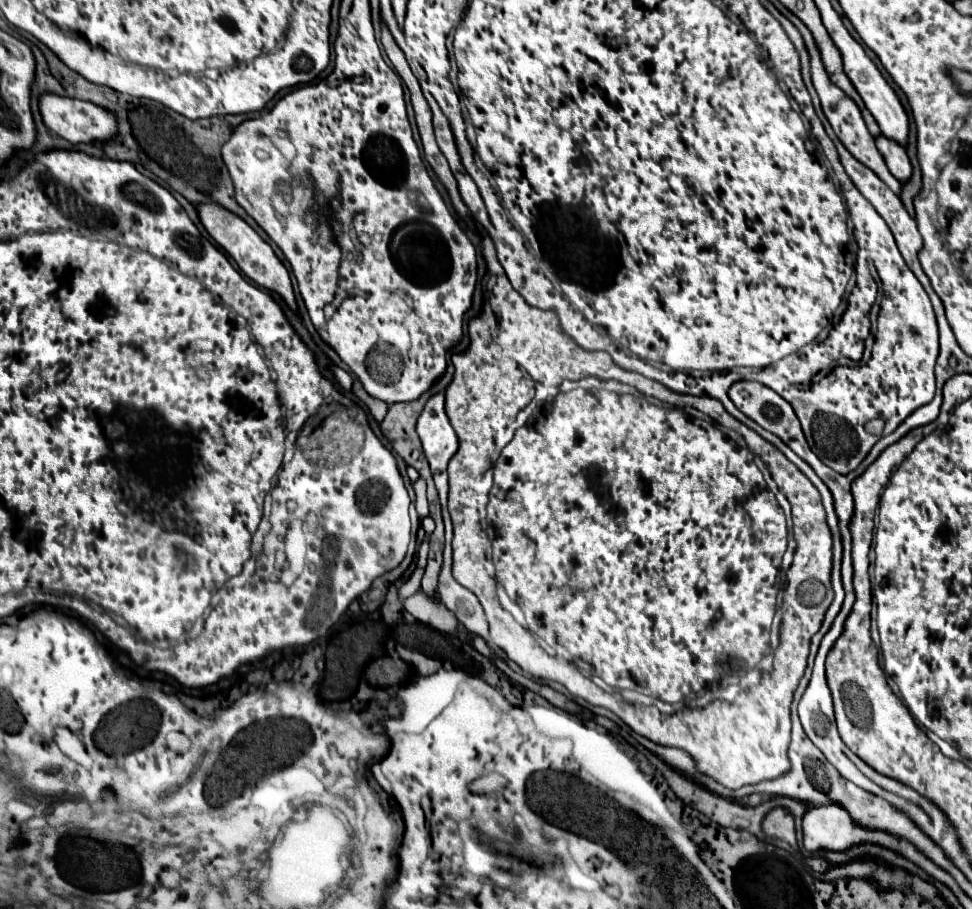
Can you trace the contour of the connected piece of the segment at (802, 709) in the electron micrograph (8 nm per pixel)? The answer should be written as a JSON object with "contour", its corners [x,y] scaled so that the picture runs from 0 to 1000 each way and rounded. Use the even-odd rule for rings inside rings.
{"contour":[[[858,685],[858,692],[856,692],[854,696],[850,696],[848,703],[846,703],[846,707],[844,707],[844,714],[842,714],[842,721],[840,721],[840,729],[837,729],[837,738],[835,738],[835,747],[833,747],[833,751],[831,751],[831,756],[829,756],[827,765],[825,765],[825,769],[823,769],[823,773],[821,773],[821,787],[823,787],[823,795],[825,795],[825,800],[827,800],[829,809],[831,809],[831,813],[848,828],[848,833],[850,833],[872,859],[881,861],[881,864],[887,866],[887,868],[893,868],[895,857],[893,857],[891,853],[887,853],[887,850],[879,844],[879,839],[877,839],[877,837],[868,831],[868,826],[866,826],[868,817],[866,817],[866,813],[864,813],[864,809],[862,809],[862,804],[860,804],[858,780],[856,780],[856,767],[854,767],[854,758],[852,758],[852,754],[850,754],[850,743],[848,743],[848,727],[850,727],[852,716],[856,714],[856,710],[858,710],[860,703],[862,703],[862,696],[864,696],[862,692],[864,692],[864,690],[866,690],[866,685]]]}

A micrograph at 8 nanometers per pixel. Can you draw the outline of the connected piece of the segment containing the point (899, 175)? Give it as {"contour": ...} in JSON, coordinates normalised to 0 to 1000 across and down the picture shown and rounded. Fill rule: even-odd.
{"contour":[[[905,149],[901,153],[901,162],[903,166],[907,168],[916,190],[926,199],[926,201],[932,201],[936,199],[938,195],[938,182],[936,182],[936,175],[932,171],[932,166],[924,160],[924,157],[918,157],[916,153],[912,153],[909,149]]]}

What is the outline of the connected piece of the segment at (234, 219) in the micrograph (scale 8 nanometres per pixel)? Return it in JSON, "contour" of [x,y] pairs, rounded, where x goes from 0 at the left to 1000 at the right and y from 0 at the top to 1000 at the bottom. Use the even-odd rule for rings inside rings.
{"contour":[[[202,223],[200,228],[202,228],[202,234],[204,234],[210,252],[214,254],[214,259],[245,289],[247,298],[253,305],[257,305],[261,311],[265,311],[267,316],[286,322],[294,331],[294,336],[302,344],[307,344],[307,336],[305,336],[305,329],[302,329],[298,303],[296,303],[294,294],[288,289],[288,285],[282,281],[280,272],[249,239],[245,239],[243,234],[226,228],[224,223]]]}

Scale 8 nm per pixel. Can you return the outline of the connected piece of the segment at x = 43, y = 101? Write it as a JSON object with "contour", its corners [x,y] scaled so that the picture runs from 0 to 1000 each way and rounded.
{"contour":[[[45,102],[39,109],[39,118],[41,118],[41,124],[43,124],[45,138],[53,146],[66,151],[68,155],[72,155],[76,160],[80,160],[80,157],[97,157],[97,155],[111,155],[119,146],[117,127],[107,122],[107,120],[103,120],[97,113],[91,113],[91,111],[64,107],[64,105],[58,105],[58,102]]]}

